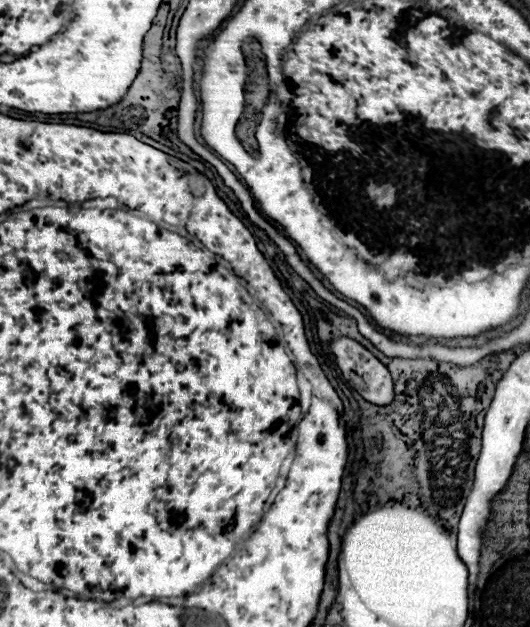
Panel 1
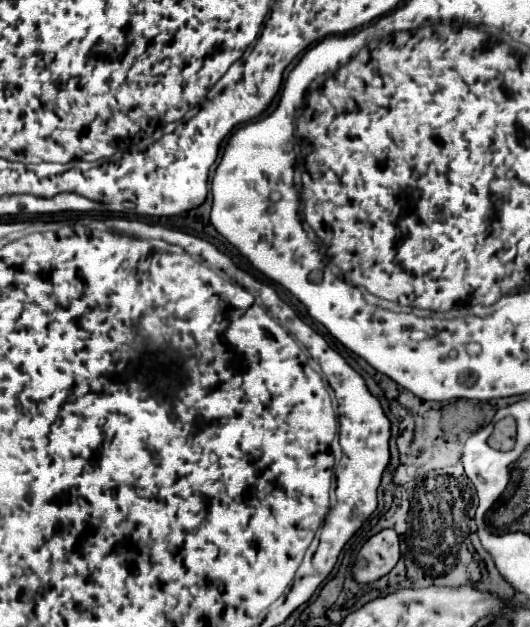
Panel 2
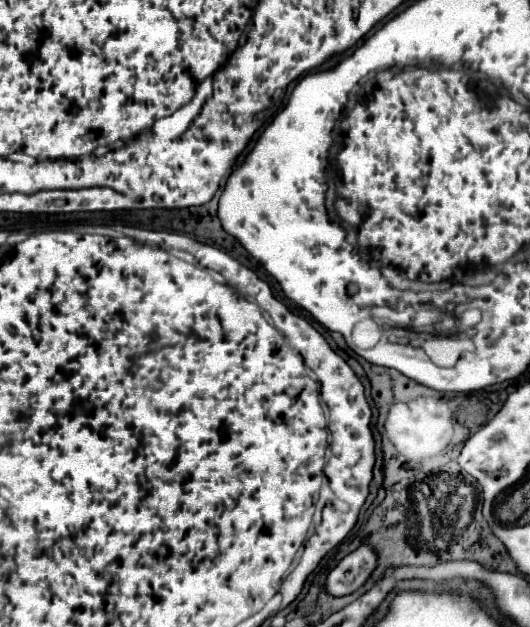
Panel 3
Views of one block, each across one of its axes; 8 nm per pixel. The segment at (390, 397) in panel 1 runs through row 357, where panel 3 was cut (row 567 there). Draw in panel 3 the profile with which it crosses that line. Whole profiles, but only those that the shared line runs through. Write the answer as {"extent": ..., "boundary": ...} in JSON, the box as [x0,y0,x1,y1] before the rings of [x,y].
{"extent":[324,546,376,596],"boundary":[[[360,546],[344,560],[340,560],[340,564],[334,570],[330,570],[324,588],[330,596],[352,594],[370,578],[374,568],[376,568],[376,554],[368,546]]]}

